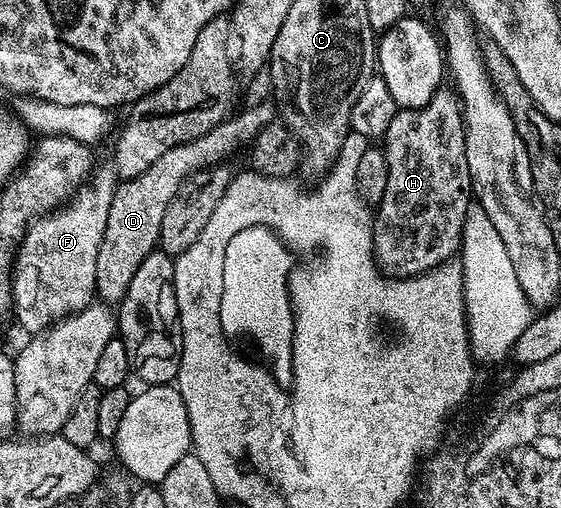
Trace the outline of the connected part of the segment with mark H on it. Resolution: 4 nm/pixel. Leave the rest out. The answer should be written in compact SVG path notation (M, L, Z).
M392 153L386 155L386 168L388 169L388 185L384 189L384 197L376 204L378 216L374 219L374 231L372 227L372 238L374 240L374 261L379 271L387 277L413 277L415 275L423 275L426 271L433 271L436 267L441 267L447 261L459 254L462 245L462 230L464 229L464 217L468 213L472 202L472 188L470 186L470 174L468 173L468 165L464 165L464 173L458 171L456 175L450 175L450 181L442 181L438 179L436 171L444 161L420 161L420 157L406 157L406 153Z

